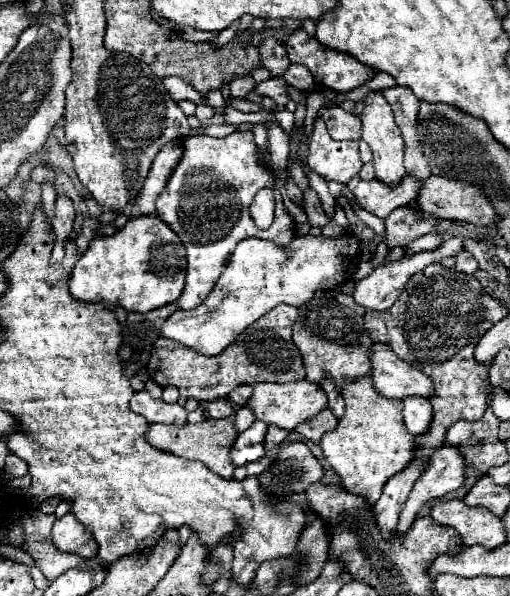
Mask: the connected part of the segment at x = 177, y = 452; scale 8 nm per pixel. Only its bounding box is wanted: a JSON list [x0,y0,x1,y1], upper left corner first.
[146,420,238,478]

